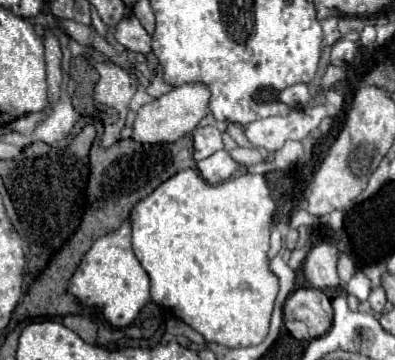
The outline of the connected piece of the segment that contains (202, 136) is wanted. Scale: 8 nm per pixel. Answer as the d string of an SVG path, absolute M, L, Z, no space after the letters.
M216 126L196 128L192 138L194 138L194 158L196 160L202 160L202 158L210 156L212 152L216 152L216 150L220 150L224 146L222 132Z

